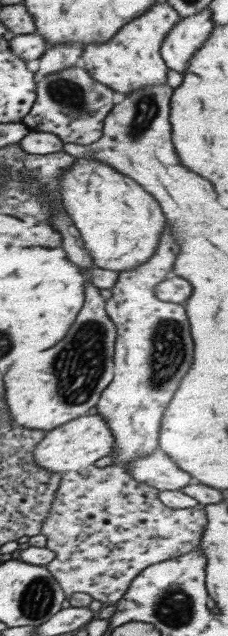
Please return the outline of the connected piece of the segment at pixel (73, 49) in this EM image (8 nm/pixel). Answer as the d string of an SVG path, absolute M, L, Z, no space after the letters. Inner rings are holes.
M67 43L66 45L53 45L53 48L48 47L41 59L33 66L35 82L38 82L43 75L80 64L83 52L84 48L81 43Z

